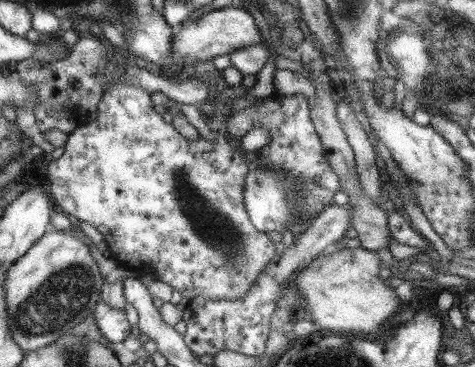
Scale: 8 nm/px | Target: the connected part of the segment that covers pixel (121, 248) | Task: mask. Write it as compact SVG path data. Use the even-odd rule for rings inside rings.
M115 79L115 83L102 94L100 101L96 103L96 119L86 123L82 127L76 127L67 135L66 145L63 147L63 155L52 160L46 168L47 193L55 208L66 214L71 220L84 221L98 230L103 235L106 247L111 256L119 265L128 270L133 270L139 275L152 275L153 280L166 283L172 290L178 291L181 297L189 302L194 297L204 297L208 301L216 299L238 299L248 292L259 279L260 271L266 267L266 263L272 259L274 253L273 242L252 226L242 202L242 191L245 183L245 175L248 171L243 151L236 145L231 145L229 137L225 135L213 135L214 143L198 137L196 141L187 141L177 133L170 124L162 120L162 116L156 114L150 102L150 94L146 90L137 87L131 81Z

